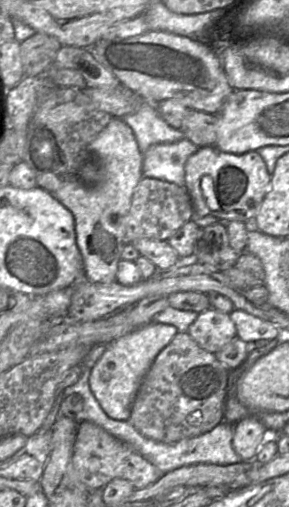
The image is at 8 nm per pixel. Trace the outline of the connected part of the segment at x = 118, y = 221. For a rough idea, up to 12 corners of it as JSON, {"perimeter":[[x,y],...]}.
{"perimeter":[[113,118],[89,146],[94,184],[52,193],[74,216],[92,282],[116,281],[142,178],[135,135]]}

